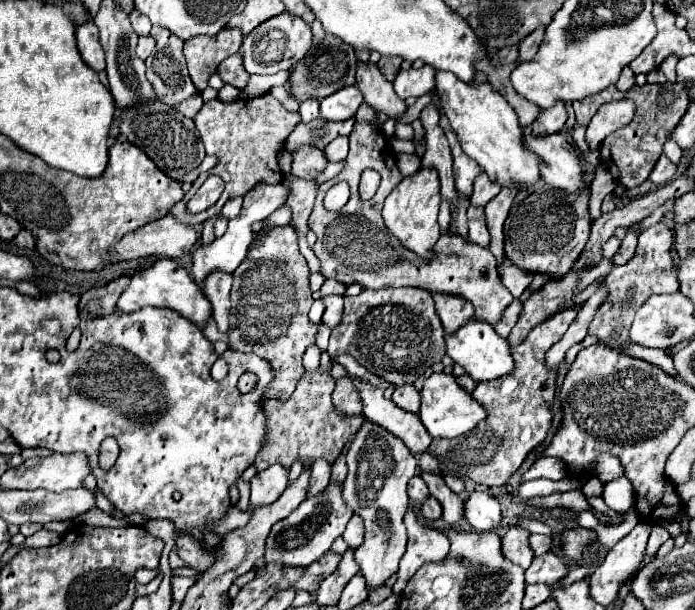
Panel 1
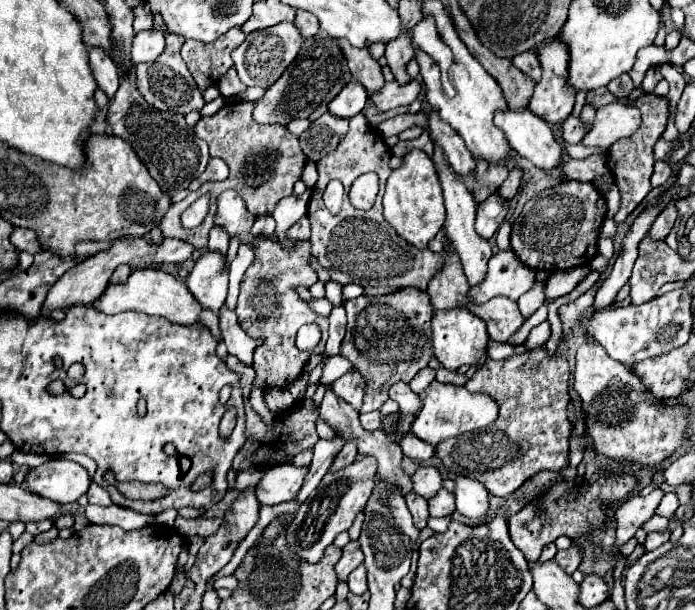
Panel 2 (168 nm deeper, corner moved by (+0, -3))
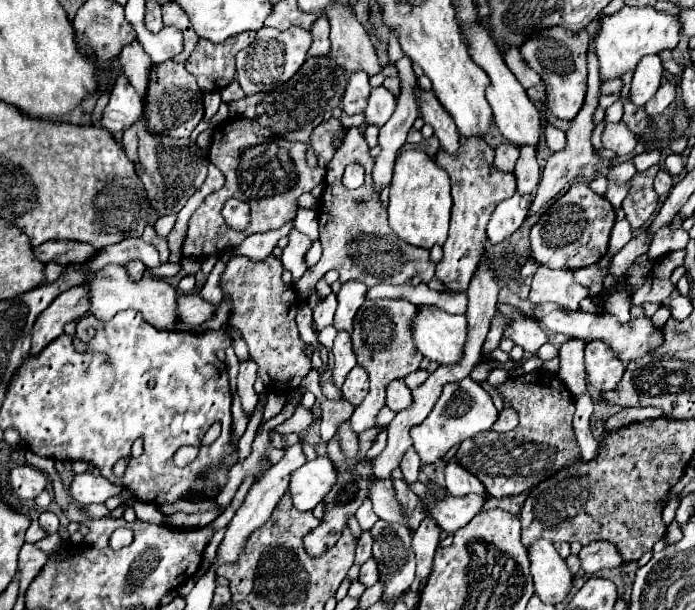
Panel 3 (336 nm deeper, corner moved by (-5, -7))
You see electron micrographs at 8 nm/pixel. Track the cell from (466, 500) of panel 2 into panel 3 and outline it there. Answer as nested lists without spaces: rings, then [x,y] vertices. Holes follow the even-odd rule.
[[[450,460],[450,464],[446,466],[446,490],[450,496],[468,496],[468,494],[484,494],[484,486],[482,482],[462,470],[454,460]]]

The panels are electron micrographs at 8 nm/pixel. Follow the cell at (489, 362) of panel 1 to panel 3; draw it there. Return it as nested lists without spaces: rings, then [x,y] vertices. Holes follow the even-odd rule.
[[[420,306],[418,320],[414,322],[414,342],[418,344],[418,352],[422,352],[428,360],[438,364],[458,364],[462,360],[462,352],[468,340],[468,322],[466,316],[446,314],[440,308]]]

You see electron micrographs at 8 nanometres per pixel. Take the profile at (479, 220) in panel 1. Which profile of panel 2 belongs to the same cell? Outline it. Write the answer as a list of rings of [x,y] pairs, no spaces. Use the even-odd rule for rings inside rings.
[[[501,194],[489,196],[485,202],[477,206],[477,220],[475,220],[477,234],[489,240],[499,230],[499,226],[505,222],[509,210],[511,210],[511,202],[505,200]]]

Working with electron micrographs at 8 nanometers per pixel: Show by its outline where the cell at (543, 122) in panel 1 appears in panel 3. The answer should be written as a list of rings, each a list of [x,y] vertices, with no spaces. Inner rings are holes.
[[[550,28],[546,32],[538,32],[530,42],[520,48],[522,58],[534,68],[542,80],[546,82],[548,94],[548,110],[560,120],[572,120],[582,108],[586,94],[586,52],[588,52],[590,34],[586,30],[570,32],[566,28]]]

